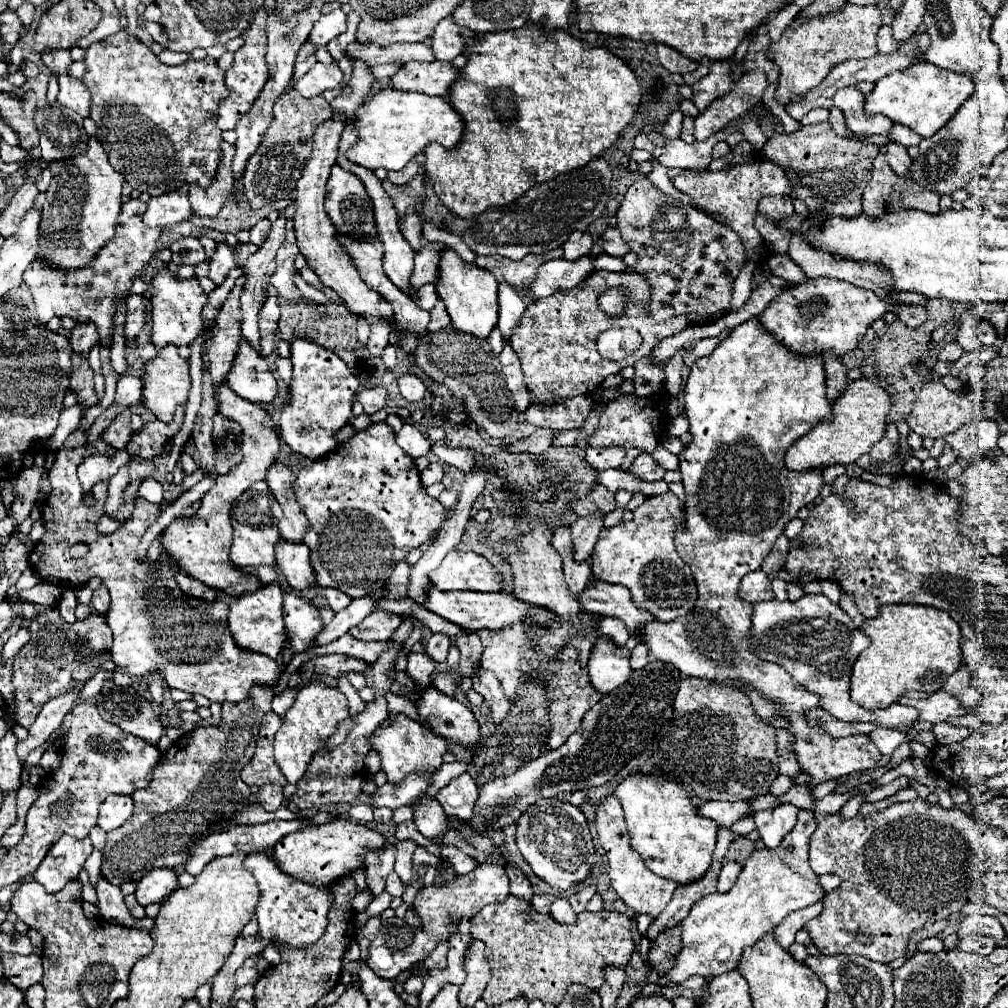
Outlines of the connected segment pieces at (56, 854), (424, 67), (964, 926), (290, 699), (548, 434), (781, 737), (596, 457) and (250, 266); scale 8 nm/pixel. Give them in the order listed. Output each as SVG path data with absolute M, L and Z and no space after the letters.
M64 834L48 850L46 858L34 872L34 878L46 888L46 892L56 894L64 888L68 880L78 876L90 852L92 852L90 838L78 840L78 838L70 838L68 834Z
M408 62L392 76L390 86L428 96L446 96L456 78L460 78L460 68L454 68L450 62Z
M966 916L958 926L958 938L964 936L994 936L1002 940L1006 938L1006 932L994 916Z
M304 680L302 684L298 684L296 688L286 688L280 696L274 696L274 700L272 700L272 710L274 712L278 712L280 716L284 716L286 714L286 710L290 710L290 706L294 704L294 698L296 698L296 694L298 694L298 690L302 688L302 686L306 686L310 680Z
M538 428L530 438L526 440L516 440L514 444L508 446L508 452L530 452L530 454L544 454L548 446L552 446L554 440L554 430Z
M778 730L776 734L776 742L778 742L778 764L780 764L780 774L786 776L798 776L800 774L800 766L796 762L796 754L792 752L792 736L786 734L786 730Z
M588 446L585 451L586 462L594 468L594 470L608 470L608 468L620 468L624 458L626 458L626 450L622 450L622 446L610 446L606 448L594 448Z
M280 212L280 216L272 222L272 232L270 236L266 238L266 242L258 248L258 252L254 252L252 256L248 256L246 260L246 266L244 266L244 278L246 278L246 286L242 288L242 294L240 294L240 314L242 314L242 336L258 350L258 340L260 340L260 334L258 334L258 310L262 308L262 302L268 298L268 278L274 274L276 270L276 250L284 244L284 238L286 238L286 216L284 212Z

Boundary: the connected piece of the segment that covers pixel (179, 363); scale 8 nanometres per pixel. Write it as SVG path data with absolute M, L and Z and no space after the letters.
M166 346L162 348L154 360L144 364L144 392L142 392L142 402L150 408L150 412L162 420L162 422L170 422L174 416L174 410L178 406L184 406L188 400L188 392L192 386L192 378L190 378L190 362L180 358L178 354L178 346Z

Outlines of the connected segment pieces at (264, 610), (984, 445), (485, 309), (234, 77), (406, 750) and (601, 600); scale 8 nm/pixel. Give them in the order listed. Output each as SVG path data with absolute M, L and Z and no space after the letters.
M278 582L262 586L260 590L252 592L252 594L244 594L242 598L234 600L230 604L228 626L230 626L230 632L236 640L236 644L242 648L248 648L252 652L266 654L270 658L278 658L278 654L284 650L282 600L284 600L284 588Z
M972 420L950 436L950 448L958 458L974 462L996 450L998 438L1000 430L992 420Z
M452 248L442 252L440 270L442 270L440 274L442 282L438 282L436 290L438 290L440 300L446 304L446 310L452 318L454 328L464 334L472 334L476 338L488 338L498 322L498 282L496 278L486 270L478 270L476 264L466 264Z
M258 8L250 28L244 32L244 46L234 54L234 64L226 70L226 84L230 86L230 96L220 102L220 110L218 110L220 130L234 130L236 122L250 110L250 106L258 98L262 86L268 80L268 66L264 56L266 56L266 12Z
M388 712L388 718L370 736L372 748L380 754L380 770L388 782L400 782L408 772L434 772L442 764L442 756L448 750L448 742L436 736L420 722L408 718L402 712Z
M594 580L576 598L584 610L590 610L594 614L604 614L604 616L616 616L624 620L630 634L634 636L640 636L640 626L644 622L656 620L652 614L638 610L630 600L628 588L620 584L606 584L602 580Z

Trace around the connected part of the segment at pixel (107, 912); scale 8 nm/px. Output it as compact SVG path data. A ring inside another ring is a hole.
M102 876L98 880L98 884L96 884L96 894L98 894L98 908L100 908L100 916L102 918L106 918L110 922L116 922L116 924L122 924L122 926L140 928L140 930L146 930L146 932L152 930L154 920L150 920L150 918L146 918L146 920L134 920L128 914L128 908L124 904L124 896L122 896L120 888L114 886L114 884L110 884Z

